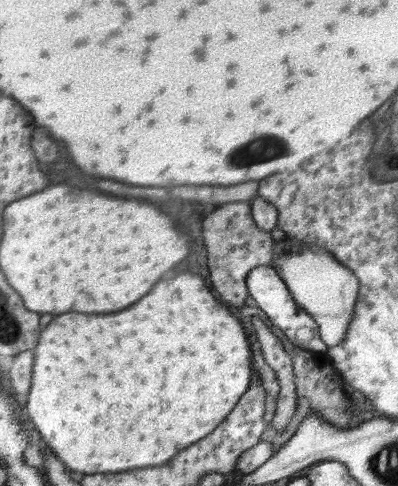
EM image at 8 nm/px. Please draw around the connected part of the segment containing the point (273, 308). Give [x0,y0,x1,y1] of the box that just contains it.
[247,266,328,352]

